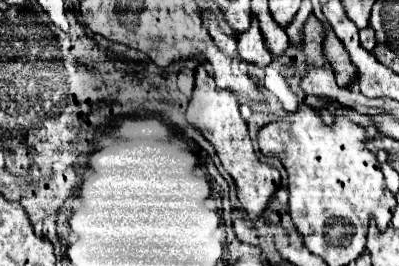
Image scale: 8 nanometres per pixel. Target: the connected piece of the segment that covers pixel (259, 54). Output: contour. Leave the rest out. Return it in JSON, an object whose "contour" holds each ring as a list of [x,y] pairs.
{"contour":[[[252,19],[252,25],[250,25],[250,29],[246,33],[238,35],[238,55],[240,55],[242,61],[254,63],[258,67],[270,65],[272,55],[264,45],[264,39],[262,39],[262,33],[258,29],[256,19]]]}

